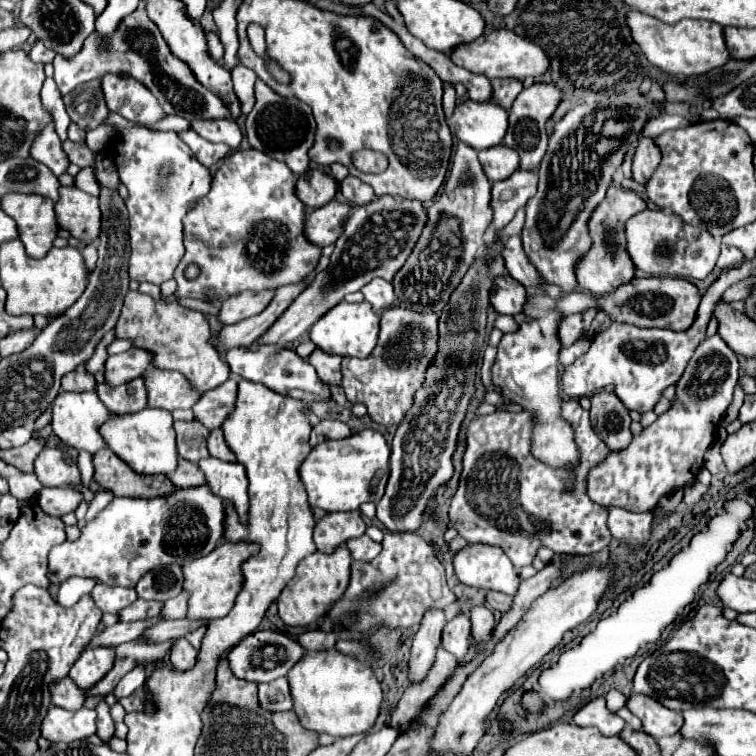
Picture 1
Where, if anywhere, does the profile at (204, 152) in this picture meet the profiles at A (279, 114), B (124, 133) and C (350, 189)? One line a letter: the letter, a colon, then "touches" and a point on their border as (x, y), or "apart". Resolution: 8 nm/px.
A: apart
B: touches (191, 152)
C: apart

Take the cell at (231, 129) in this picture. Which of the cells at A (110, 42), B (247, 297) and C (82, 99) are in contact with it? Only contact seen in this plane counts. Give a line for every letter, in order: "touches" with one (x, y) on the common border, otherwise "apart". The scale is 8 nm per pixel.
A: touches (211, 119)
B: apart
C: apart

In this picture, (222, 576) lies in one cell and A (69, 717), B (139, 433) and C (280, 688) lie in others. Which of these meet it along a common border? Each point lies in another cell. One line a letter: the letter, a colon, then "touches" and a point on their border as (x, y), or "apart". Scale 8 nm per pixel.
A: apart
B: apart
C: apart

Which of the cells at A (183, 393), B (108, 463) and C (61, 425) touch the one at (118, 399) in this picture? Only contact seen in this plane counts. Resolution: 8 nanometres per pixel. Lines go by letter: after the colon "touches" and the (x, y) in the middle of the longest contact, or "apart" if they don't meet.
A: touches (145, 391)
B: apart
C: touches (102, 402)

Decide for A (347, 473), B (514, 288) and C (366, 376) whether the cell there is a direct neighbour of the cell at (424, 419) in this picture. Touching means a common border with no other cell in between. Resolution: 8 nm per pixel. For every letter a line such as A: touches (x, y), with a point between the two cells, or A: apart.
A: touches (388, 475)
B: touches (492, 288)
C: touches (423, 371)

